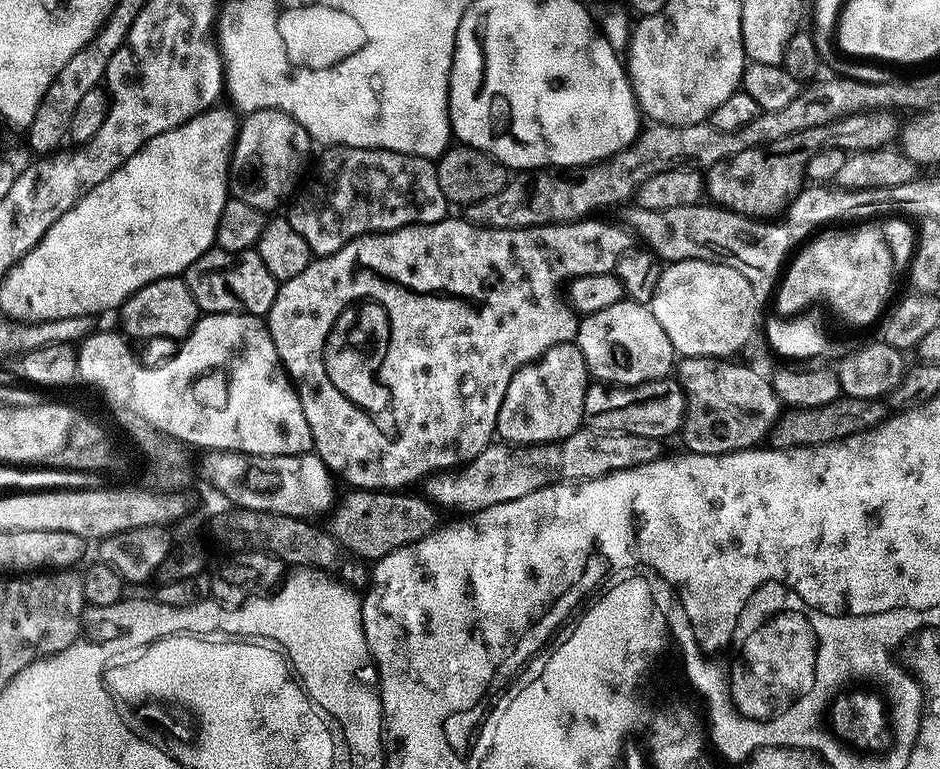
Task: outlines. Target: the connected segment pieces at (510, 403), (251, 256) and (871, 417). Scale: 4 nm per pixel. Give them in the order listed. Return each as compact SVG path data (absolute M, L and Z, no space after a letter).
M575 342L559 344L538 359L518 369L496 419L496 436L517 446L549 444L581 431L584 424L584 399L590 383L586 358Z
M212 246L204 251L209 252L202 253L190 264L190 287L197 309L204 314L245 312L251 316L267 317L270 306L274 306L274 298L278 294L280 284L263 264L257 249L244 246L239 250L221 250Z
M841 395L840 399L834 402L826 402L822 406L810 406L809 408L789 407L781 411L777 416L775 424L770 431L770 444L774 448L805 448L810 444L831 444L834 440L844 440L847 436L853 436L864 432L868 428L874 428L886 419L883 399L863 400L854 396Z

